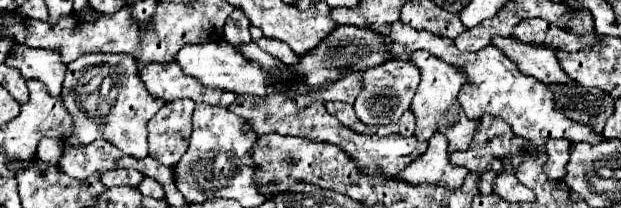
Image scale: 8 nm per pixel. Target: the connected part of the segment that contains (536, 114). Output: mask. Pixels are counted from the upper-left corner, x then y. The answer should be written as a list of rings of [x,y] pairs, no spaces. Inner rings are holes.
[[[394,22],[388,26],[376,26],[370,28],[376,30],[376,34],[384,34],[384,38],[396,38],[396,42],[392,42],[392,54],[396,56],[404,56],[404,54],[414,54],[416,50],[426,50],[450,64],[462,66],[466,70],[468,82],[462,86],[460,94],[458,94],[458,102],[462,106],[462,110],[466,112],[468,118],[478,120],[484,114],[492,114],[492,116],[500,116],[504,118],[514,134],[528,138],[534,142],[534,146],[544,146],[546,138],[568,138],[570,142],[600,142],[604,140],[602,134],[594,134],[592,128],[584,126],[584,124],[576,124],[572,120],[568,120],[552,102],[552,92],[542,84],[536,82],[532,76],[526,76],[520,72],[520,68],[516,64],[512,64],[512,60],[496,46],[486,46],[484,50],[478,52],[460,52],[456,50],[454,40],[450,38],[436,38],[436,34],[428,34],[428,30],[412,30],[412,26],[404,26],[404,22]]]

